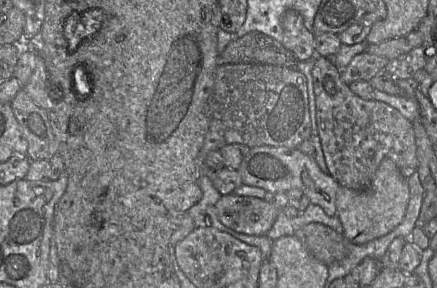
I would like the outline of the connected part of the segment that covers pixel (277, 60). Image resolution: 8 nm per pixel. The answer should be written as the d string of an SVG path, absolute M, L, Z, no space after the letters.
M259 31L235 38L218 56L219 65L250 63L295 68L298 62L281 42Z

